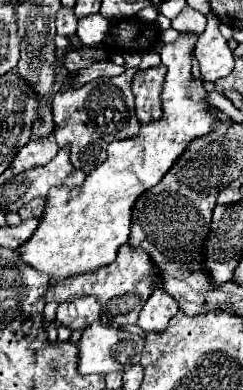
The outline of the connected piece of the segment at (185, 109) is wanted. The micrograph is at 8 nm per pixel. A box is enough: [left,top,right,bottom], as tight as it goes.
[17,32,215,282]

